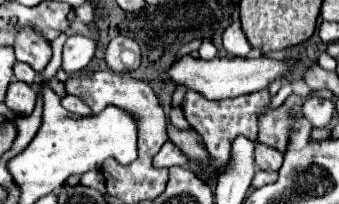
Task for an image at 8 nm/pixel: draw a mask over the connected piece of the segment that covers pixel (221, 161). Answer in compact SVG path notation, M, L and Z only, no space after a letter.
M188 89L184 103L182 103L182 111L184 111L184 117L190 123L190 127L196 129L202 135L204 147L206 147L208 157L210 157L208 163L200 163L200 161L190 159L188 169L202 179L204 177L216 177L220 173L220 169L224 169L228 165L228 159L230 159L230 153L232 153L232 141L238 135L244 135L246 139L256 141L256 133L258 133L256 121L258 121L258 115L268 109L268 103L270 103L268 89L260 89L256 93L240 95L240 97L234 97L234 99L222 99L222 101L210 101L204 95Z

